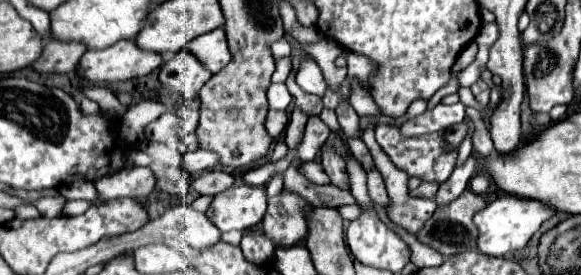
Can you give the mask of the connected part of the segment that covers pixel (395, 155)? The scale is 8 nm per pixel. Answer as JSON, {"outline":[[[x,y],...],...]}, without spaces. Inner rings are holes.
{"outline":[[[379,124],[375,128],[375,140],[377,144],[383,148],[383,152],[393,160],[393,164],[401,170],[405,170],[409,176],[417,176],[423,182],[445,182],[445,178],[449,178],[449,174],[455,168],[455,160],[457,160],[457,150],[445,152],[445,142],[443,136],[439,132],[433,134],[425,134],[425,136],[417,136],[417,138],[405,138],[397,126],[387,126],[387,124]]]}

